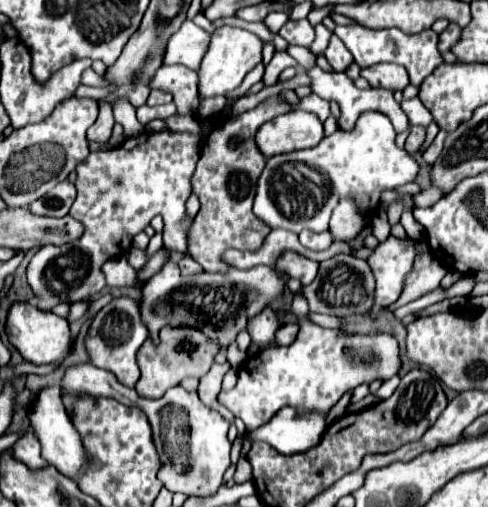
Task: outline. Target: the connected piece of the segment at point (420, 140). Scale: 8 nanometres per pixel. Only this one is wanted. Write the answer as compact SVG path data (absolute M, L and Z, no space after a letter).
M412 125L410 135L406 139L406 149L410 149L410 153L416 153L424 145L424 139L426 139L426 127Z

